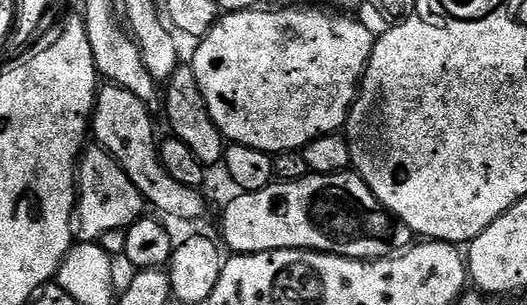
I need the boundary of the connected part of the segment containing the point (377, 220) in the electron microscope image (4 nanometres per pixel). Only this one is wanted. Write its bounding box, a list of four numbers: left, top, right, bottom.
[220,172,414,262]

